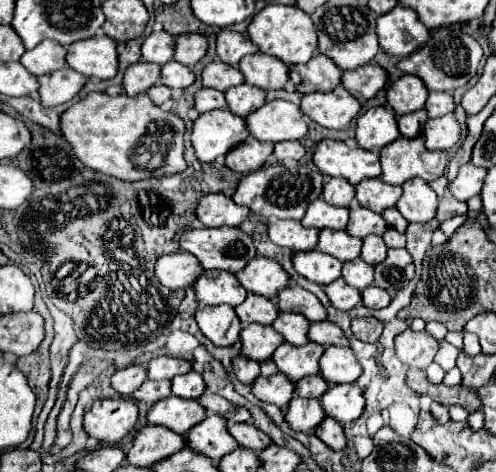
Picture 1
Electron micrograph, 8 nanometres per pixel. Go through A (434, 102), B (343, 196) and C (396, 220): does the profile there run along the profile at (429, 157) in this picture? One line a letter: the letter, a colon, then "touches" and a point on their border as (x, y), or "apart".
A: apart
B: apart
C: apart

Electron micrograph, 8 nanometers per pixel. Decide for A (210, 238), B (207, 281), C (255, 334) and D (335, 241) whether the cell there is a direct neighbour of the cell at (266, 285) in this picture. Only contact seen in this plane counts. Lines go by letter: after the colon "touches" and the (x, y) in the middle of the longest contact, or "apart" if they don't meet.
A: touches (245, 264)
B: touches (241, 284)
C: apart
D: apart

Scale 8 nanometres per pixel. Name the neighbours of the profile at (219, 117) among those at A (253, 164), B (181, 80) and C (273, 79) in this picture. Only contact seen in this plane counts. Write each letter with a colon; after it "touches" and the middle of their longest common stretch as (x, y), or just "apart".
A: touches (237, 144)
B: apart
C: apart

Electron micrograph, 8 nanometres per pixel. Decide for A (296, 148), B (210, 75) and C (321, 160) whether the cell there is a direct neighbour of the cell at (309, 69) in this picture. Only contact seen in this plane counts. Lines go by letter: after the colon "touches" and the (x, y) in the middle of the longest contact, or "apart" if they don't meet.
A: apart
B: apart
C: apart

